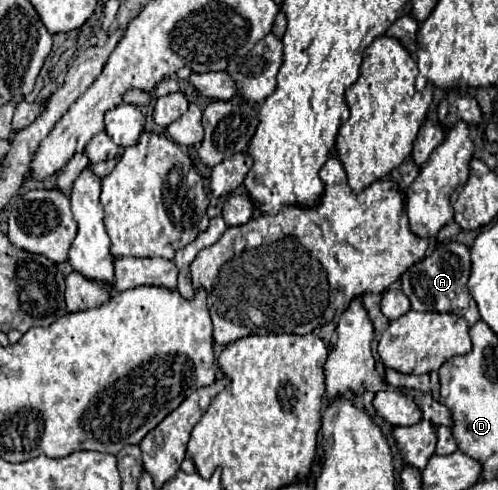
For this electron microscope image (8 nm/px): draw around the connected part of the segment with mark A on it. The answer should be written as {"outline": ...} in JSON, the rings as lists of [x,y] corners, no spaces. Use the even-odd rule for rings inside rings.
{"outline":[[[443,242],[429,256],[425,256],[417,264],[413,264],[401,276],[401,288],[403,288],[405,296],[411,300],[413,310],[459,314],[467,322],[467,326],[473,326],[475,322],[479,322],[479,312],[467,290],[469,274],[471,274],[469,248],[459,242]]]}

